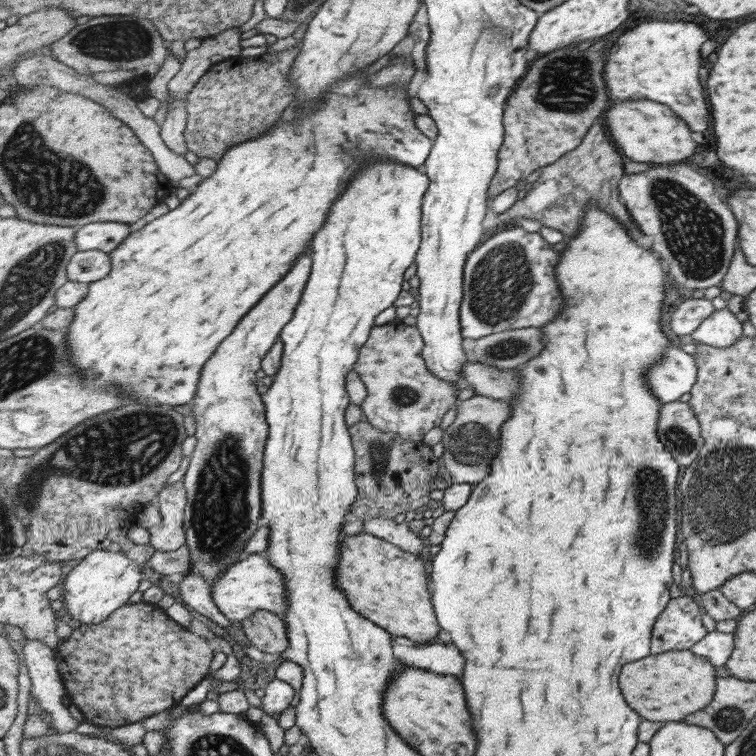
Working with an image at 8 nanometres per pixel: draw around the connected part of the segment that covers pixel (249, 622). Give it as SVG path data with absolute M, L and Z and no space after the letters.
M258 610L254 615L240 621L251 642L269 658L276 657L289 648L287 623L282 616L270 610Z

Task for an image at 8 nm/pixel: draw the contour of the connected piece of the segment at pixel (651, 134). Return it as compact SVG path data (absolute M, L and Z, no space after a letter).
M637 100L637 102L621 102L621 104L615 104L607 112L607 124L611 126L611 134L619 142L619 148L635 162L649 162L651 166L653 164L677 164L677 162L683 162L685 158L689 158L695 152L695 142L691 140L689 128L667 106L663 106L659 102Z

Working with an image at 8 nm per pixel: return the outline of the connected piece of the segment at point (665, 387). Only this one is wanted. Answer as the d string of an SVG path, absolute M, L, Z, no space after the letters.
M676 346L664 352L664 358L652 366L646 377L663 405L690 392L697 381L697 370L695 358Z

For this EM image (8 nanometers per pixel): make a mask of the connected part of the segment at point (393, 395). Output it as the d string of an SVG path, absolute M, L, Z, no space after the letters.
M396 320L375 326L369 337L354 368L368 390L362 405L364 415L371 425L385 433L396 433L414 442L422 441L425 434L441 426L445 414L459 404L463 386L445 382L428 369L422 355L426 343L417 326L407 326Z

